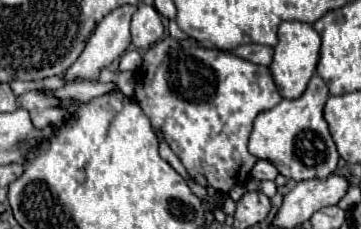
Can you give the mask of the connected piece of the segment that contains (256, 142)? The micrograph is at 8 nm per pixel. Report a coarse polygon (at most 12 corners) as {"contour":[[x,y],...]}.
{"contour":[[314,74],[300,98],[258,114],[248,150],[294,182],[340,156]]}

